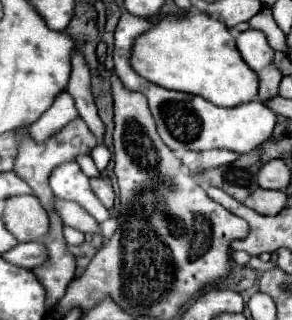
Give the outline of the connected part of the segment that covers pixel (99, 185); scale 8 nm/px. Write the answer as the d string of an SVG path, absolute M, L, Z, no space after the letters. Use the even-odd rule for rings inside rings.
M96 177L96 179L90 179L90 187L96 193L96 197L106 205L106 209L112 209L112 205L114 205L114 191L112 191L110 181L106 177Z

